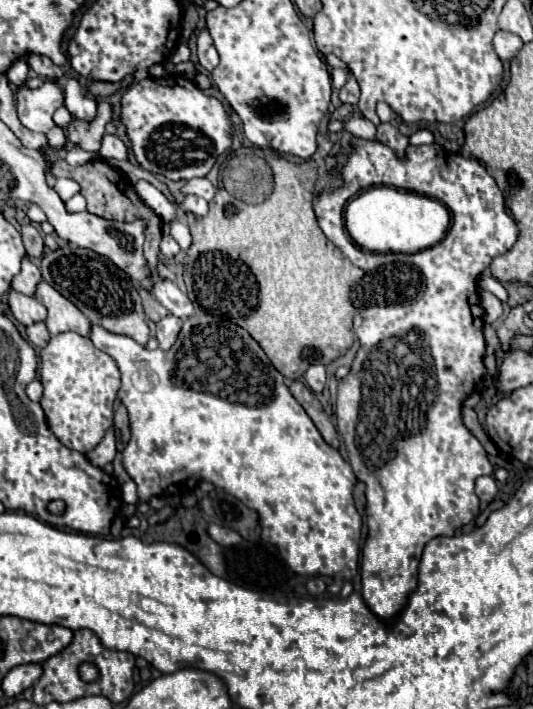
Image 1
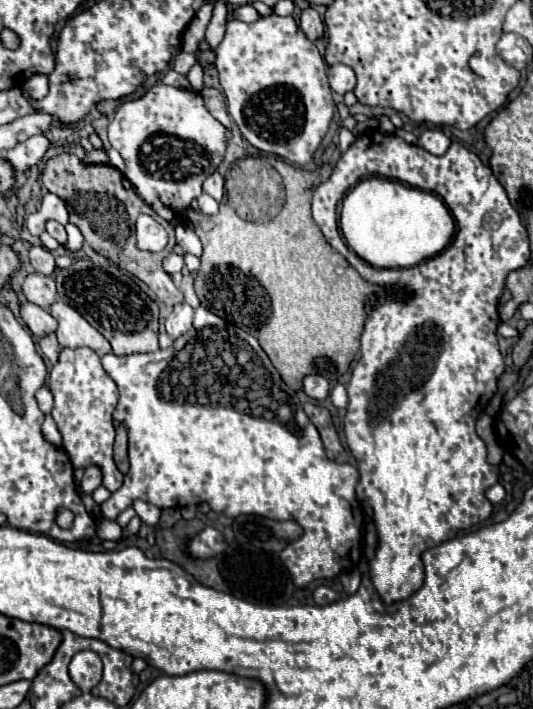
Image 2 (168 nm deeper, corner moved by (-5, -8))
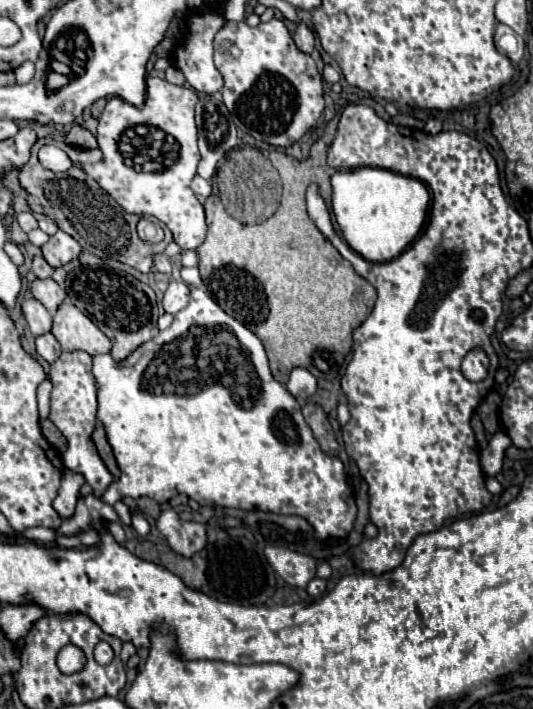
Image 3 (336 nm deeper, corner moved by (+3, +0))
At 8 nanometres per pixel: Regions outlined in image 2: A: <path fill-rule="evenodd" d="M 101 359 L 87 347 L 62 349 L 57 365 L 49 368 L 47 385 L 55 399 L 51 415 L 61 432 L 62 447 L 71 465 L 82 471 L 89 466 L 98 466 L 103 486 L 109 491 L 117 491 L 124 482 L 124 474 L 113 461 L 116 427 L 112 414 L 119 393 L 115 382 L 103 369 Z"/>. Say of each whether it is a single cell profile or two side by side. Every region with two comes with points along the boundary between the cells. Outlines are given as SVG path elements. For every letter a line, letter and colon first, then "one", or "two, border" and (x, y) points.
A: one

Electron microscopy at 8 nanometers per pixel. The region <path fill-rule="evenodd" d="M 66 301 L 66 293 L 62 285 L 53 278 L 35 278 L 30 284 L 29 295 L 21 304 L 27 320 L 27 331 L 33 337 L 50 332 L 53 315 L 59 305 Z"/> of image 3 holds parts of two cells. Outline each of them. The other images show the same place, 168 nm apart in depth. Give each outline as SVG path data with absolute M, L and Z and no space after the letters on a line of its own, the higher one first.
M51 277L35 278L30 284L29 296L41 302L52 315L57 311L58 306L66 301L64 288Z
M26 296L21 304L21 310L23 310L24 317L27 320L27 331L33 337L51 331L53 315L36 298Z

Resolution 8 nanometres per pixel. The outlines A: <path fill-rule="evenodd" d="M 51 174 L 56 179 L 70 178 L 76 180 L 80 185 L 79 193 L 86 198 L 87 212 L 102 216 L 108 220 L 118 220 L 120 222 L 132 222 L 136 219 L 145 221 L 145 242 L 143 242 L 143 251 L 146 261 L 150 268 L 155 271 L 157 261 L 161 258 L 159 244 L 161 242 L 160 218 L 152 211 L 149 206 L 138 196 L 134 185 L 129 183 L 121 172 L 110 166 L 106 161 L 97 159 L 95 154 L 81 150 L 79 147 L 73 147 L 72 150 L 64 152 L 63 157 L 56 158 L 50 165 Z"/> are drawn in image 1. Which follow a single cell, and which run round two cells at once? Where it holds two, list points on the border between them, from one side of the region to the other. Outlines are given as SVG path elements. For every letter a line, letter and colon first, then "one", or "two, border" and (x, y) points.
A: two, border (63, 156), (64, 160), (72, 166), (80, 165), (85, 161), (95, 158)

